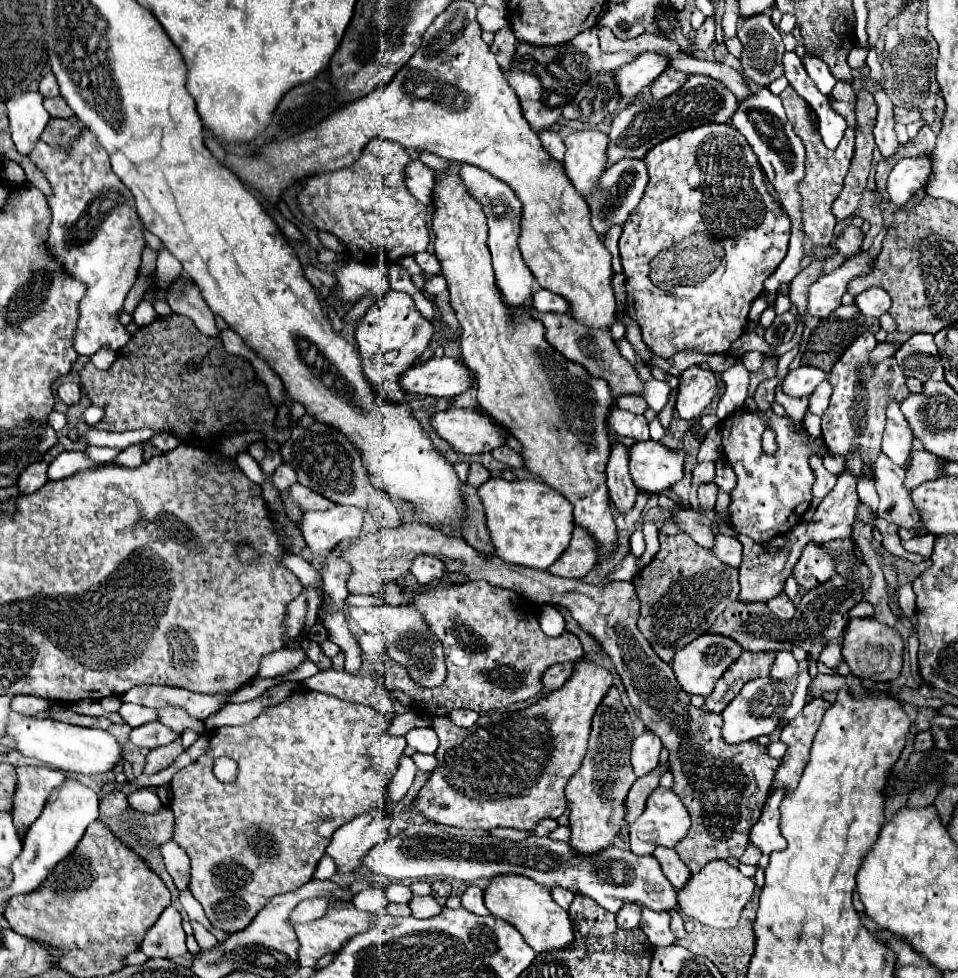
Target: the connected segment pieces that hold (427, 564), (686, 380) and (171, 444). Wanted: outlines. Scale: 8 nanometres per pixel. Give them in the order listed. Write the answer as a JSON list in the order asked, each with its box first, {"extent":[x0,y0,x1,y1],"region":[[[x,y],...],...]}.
[{"extent":[410,556,444,584],"region":[[[418,556],[418,560],[414,560],[410,572],[418,584],[430,584],[432,580],[438,580],[444,576],[444,564],[430,556]]]},{"extent":[676,366,718,420],"region":[[[690,366],[680,376],[678,390],[680,390],[678,402],[676,402],[678,416],[684,420],[694,420],[694,418],[702,416],[704,408],[716,396],[718,380],[712,370],[704,370],[700,366]]]},{"extent":[152,432,182,452],"region":[[[162,432],[162,434],[158,434],[158,436],[152,438],[152,444],[154,444],[160,452],[172,450],[172,448],[176,448],[180,442],[182,442],[182,440],[180,440],[174,432]]]}]

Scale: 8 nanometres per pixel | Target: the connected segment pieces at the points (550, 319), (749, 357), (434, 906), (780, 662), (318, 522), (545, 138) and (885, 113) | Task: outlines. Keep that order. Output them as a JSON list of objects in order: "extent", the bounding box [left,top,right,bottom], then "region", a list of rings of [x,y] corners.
[{"extent":[540,312,644,398],"region":[[[548,312],[548,314],[542,314],[540,320],[542,320],[544,328],[546,328],[546,334],[544,334],[546,336],[546,342],[556,352],[560,352],[566,360],[576,362],[576,364],[582,364],[588,370],[590,376],[606,380],[614,398],[630,396],[630,394],[642,396],[644,382],[640,380],[636,368],[626,358],[622,358],[618,346],[610,338],[610,330],[582,328],[582,324],[578,324],[576,320],[570,320],[570,316],[566,316],[566,314],[552,314],[552,312]]]},{"extent":[742,352,764,372],"region":[[[746,352],[746,354],[742,356],[742,362],[744,362],[744,366],[746,366],[750,372],[756,372],[756,370],[760,370],[760,366],[762,366],[762,362],[764,362],[764,356],[762,356],[760,352]]]},{"extent":[410,896,442,918],"region":[[[414,896],[410,902],[410,908],[412,908],[414,918],[432,918],[442,912],[442,906],[434,900],[434,896],[426,896],[426,898]]]},{"extent":[770,652,798,680],"region":[[[778,652],[772,668],[770,668],[770,676],[772,678],[778,678],[778,680],[784,680],[784,678],[790,678],[798,672],[798,664],[792,656],[792,652]]]},{"extent":[298,504,362,572],"region":[[[342,504],[324,512],[302,510],[298,526],[306,544],[314,552],[312,566],[320,572],[324,556],[330,548],[344,538],[358,538],[362,528],[362,510]]]},{"extent":[540,130,564,162],"region":[[[546,130],[540,134],[540,140],[542,140],[542,146],[546,148],[546,152],[550,154],[550,158],[554,158],[556,162],[564,160],[564,142],[558,132]]]},{"extent":[874,88,900,158],"region":[[[882,88],[874,90],[874,98],[878,104],[878,122],[874,126],[874,138],[876,138],[876,146],[882,154],[882,158],[892,158],[900,146],[896,132],[894,132],[894,116],[892,116],[892,102],[888,100],[888,96],[884,94]]]}]

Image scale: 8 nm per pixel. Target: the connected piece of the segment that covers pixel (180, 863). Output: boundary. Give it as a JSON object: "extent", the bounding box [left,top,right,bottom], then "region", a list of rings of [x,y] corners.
{"extent":[162,840,190,892],"region":[[[170,840],[170,842],[162,844],[162,856],[164,856],[166,870],[174,878],[176,888],[180,892],[188,890],[188,884],[190,884],[190,860],[188,860],[186,852],[182,852],[182,848],[178,848],[178,844],[174,844]]]}

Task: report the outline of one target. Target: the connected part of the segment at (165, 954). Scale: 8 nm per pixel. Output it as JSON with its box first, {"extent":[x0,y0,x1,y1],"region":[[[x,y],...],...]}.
{"extent":[140,906,188,958],"region":[[[168,906],[150,928],[150,932],[146,932],[140,950],[148,958],[176,958],[188,952],[182,916],[174,906]]]}

